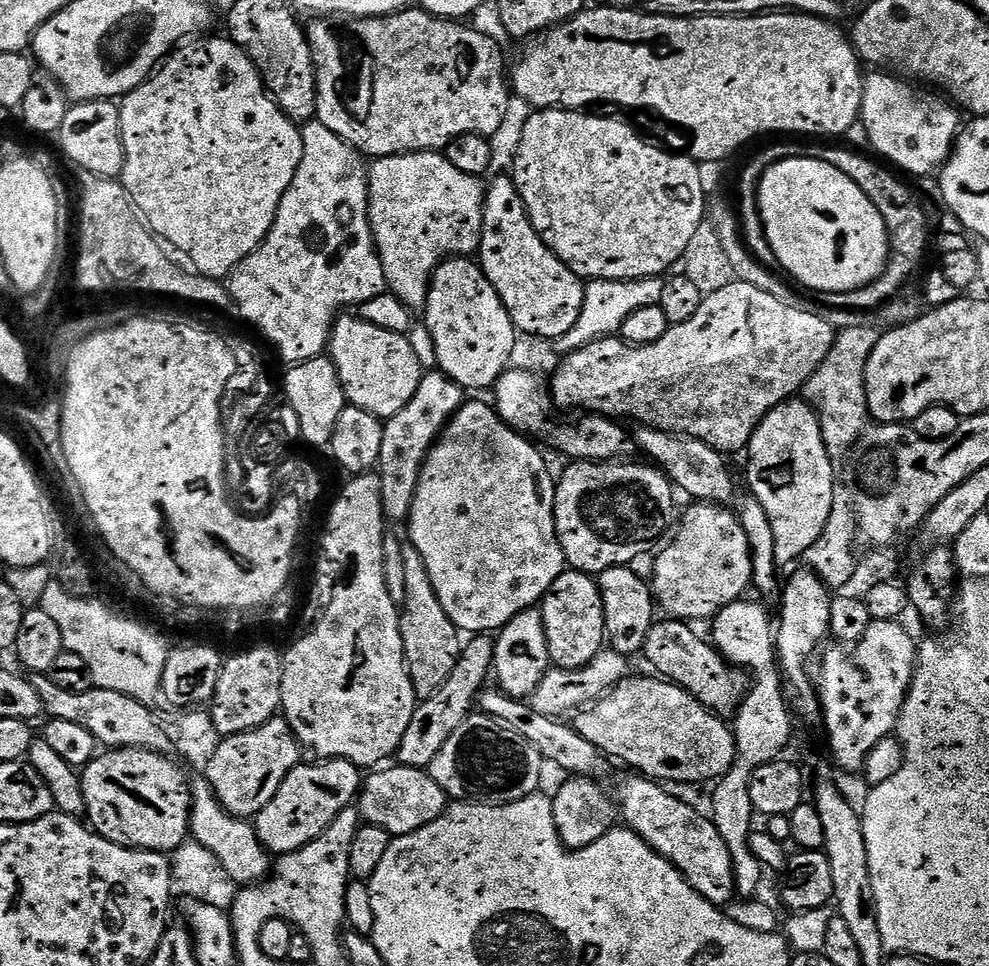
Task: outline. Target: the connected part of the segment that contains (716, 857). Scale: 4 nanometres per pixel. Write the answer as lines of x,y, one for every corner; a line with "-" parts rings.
632,774
629,780
620,784
618,812
623,823
656,852
662,854
690,882
702,898
717,906
728,906
737,899
734,866
731,864
730,851
727,850
715,822
704,816
696,808
691,808
684,800
671,796
663,783
647,776

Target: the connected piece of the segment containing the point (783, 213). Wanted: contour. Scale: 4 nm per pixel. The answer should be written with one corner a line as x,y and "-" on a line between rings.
804,154
804,156
789,155
787,160
780,160
776,164
771,164
764,172
762,179
760,179
758,185
758,211
760,221
764,224
764,239
772,247
772,252
778,258
780,268
783,271
788,271
798,283
812,288
811,291
813,293
858,290
862,286
866,286
880,276
885,275
886,269
884,267
887,266
888,254
890,255
890,241
886,222
883,220
883,216
879,213
879,208
876,207
874,202
846,174
842,174
842,170
838,170
821,160
815,160
810,154

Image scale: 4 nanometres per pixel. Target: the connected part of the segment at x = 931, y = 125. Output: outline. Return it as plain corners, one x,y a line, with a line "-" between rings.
884,70
873,71
876,73
873,76
871,73
864,82
860,120
862,128
864,124
868,131
869,142
889,160
884,159
889,165
897,164
912,176
939,173
956,145
956,137
960,135
962,119
957,105
927,87
917,86
911,79
880,71

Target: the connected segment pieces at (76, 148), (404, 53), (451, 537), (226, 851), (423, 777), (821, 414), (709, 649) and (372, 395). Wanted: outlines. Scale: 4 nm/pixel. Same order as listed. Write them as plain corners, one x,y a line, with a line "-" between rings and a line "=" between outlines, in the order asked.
115,99
82,100
73,103
58,133
60,148
77,164
77,169
95,176
116,178
124,171
124,143
120,106
=
409,6
401,11
395,12
389,16
370,16
359,21
360,24
360,40
362,43
368,47
368,52
372,55
372,101
368,104
368,109
360,108
355,112
354,109
351,108
350,105
344,101
344,64
340,61
340,52
336,49
336,36
332,33
332,28
327,24
329,22
324,18
316,18
313,19
313,24
310,23
307,25
306,31
308,33
308,45
310,46
310,50
312,51
312,57
314,58
314,66
316,67
316,115
315,119
318,119
322,122
322,126
326,126
329,130
334,130
334,134
338,134
345,140
346,143
349,144
351,148
356,149
357,152
363,154
368,158
375,158
377,156
397,156
400,152
427,152
429,150
444,150
447,149
449,142
454,138
458,138
462,134
478,134
479,136
492,137
496,130
498,130
498,126
502,123
502,118
506,115
507,102
510,97
510,80
506,75
506,70
504,74
504,56
500,53
500,48
495,44
494,41
491,40
490,37
487,36
484,32
479,32
476,28
471,28
470,25
466,24
468,22
461,22
459,19
444,19
440,16
434,16
429,12
424,11
419,6
=
469,399
452,415
440,439
433,444
424,460
418,478
418,486
414,494
412,509
408,512
406,527
407,539
416,547
422,562
426,562
426,570
430,574
430,582
434,586
434,594
438,594
438,602
442,602
442,610
450,614
450,622
464,634
496,634
505,628
519,612
539,605
544,595
554,586
554,582
566,571
564,551
556,537
556,519
554,518
554,502
556,501
556,480
554,472
548,469
544,456
531,444
527,435
510,427
491,403
483,404
480,400
=
193,779
190,787
192,789
191,839
212,851
218,862
227,870
229,878
237,885
247,886
263,881
270,872
270,860
268,862
270,853
257,838
255,827
247,819
225,812
207,779
=
397,763
396,768
388,767
377,767
363,777
358,793
358,809
364,824
386,830
389,836
395,838
414,834
414,830
422,830
422,826
430,826
434,818
446,811
450,798
425,769
407,768
402,763
=
841,327
830,354
826,354
822,366
818,366
816,373
802,389
803,399
816,411
829,457
847,457
869,427
868,385
864,382
864,375
870,354
874,346
878,346
880,337
881,333
872,328
=
677,618
657,619
642,649
645,656
663,679
672,681
679,688
684,688
691,696
701,700
704,705
717,714
735,713
741,700
750,687
749,677
739,667
725,659
723,653
707,639
705,641
695,632
691,623
=
344,314
337,319
332,326
332,339
328,341
327,351
332,365
338,370
345,401
351,407
387,418
398,414
398,410
414,398
414,390
418,390
418,382
424,376
425,369
420,368
420,356
408,339
403,332
370,326
370,322
356,314

